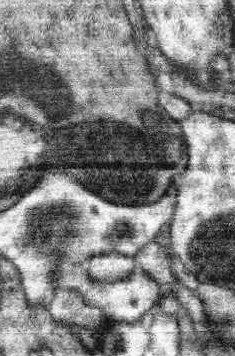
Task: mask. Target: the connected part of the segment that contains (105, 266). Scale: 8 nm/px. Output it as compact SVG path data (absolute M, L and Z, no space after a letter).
M121 254L97 256L86 265L92 282L104 282L104 284L126 278L134 268L138 267L136 259Z

